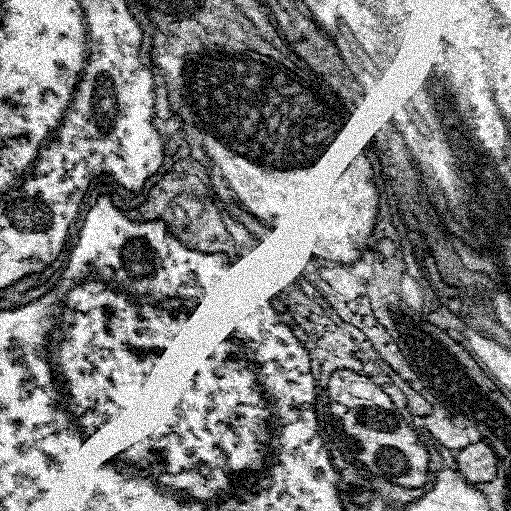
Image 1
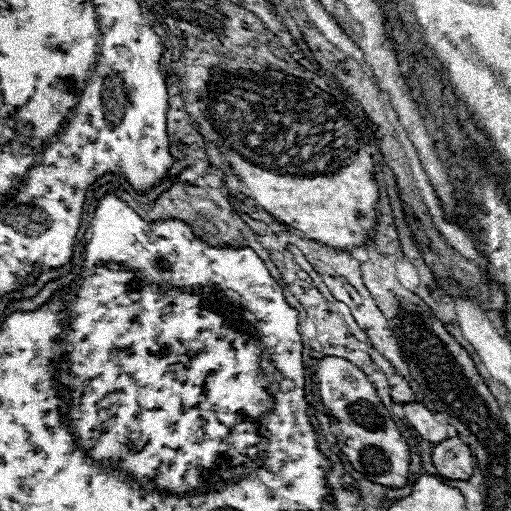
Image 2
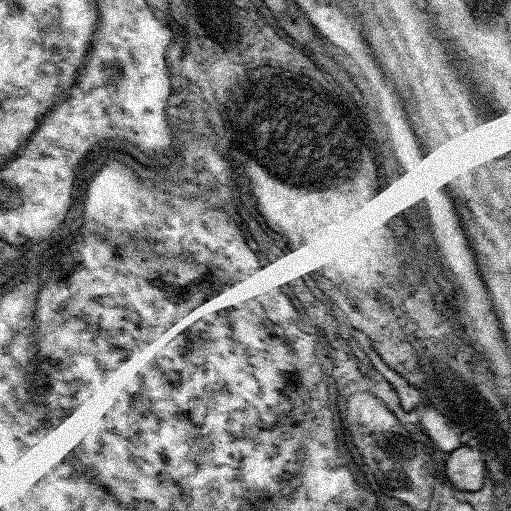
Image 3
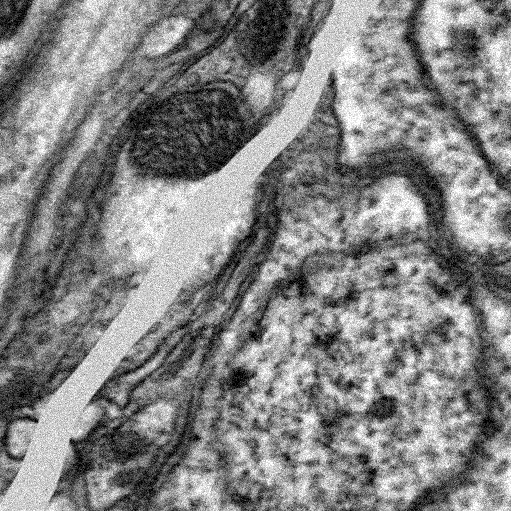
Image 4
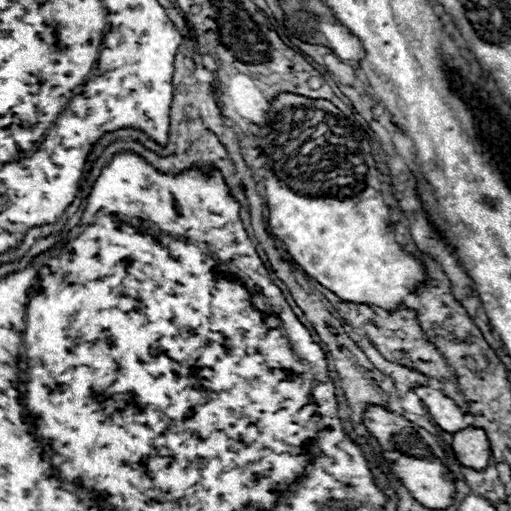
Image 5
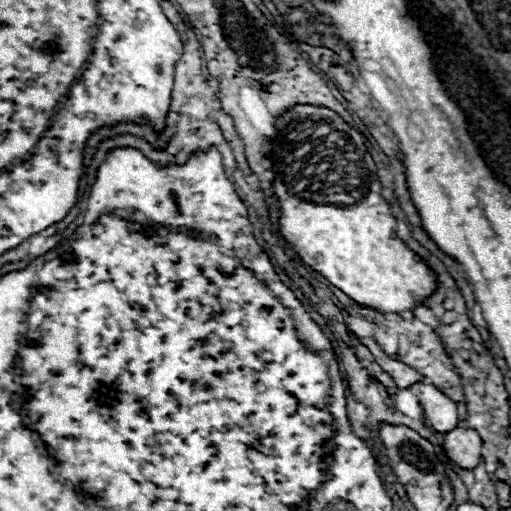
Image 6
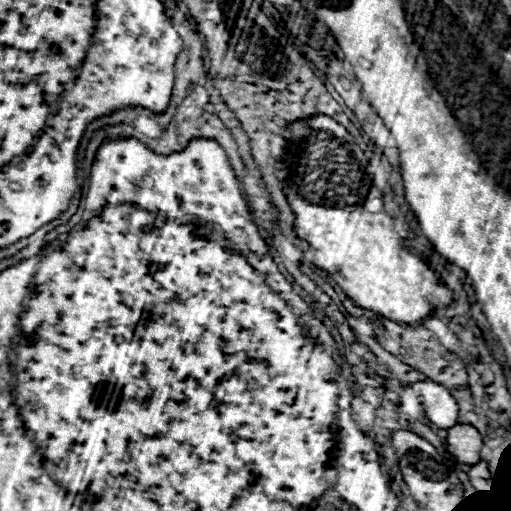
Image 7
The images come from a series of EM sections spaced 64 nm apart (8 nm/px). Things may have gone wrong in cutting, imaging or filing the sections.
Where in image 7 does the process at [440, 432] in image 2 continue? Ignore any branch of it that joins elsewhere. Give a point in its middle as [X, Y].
[441, 408]

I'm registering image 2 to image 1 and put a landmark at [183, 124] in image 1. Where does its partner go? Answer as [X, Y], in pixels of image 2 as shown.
[194, 134]

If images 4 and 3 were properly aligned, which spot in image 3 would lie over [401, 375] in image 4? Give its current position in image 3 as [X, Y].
[112, 362]

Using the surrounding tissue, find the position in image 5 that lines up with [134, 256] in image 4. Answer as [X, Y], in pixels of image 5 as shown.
[363, 277]

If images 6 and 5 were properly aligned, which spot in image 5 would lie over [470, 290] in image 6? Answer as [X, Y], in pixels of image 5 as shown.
[472, 288]

